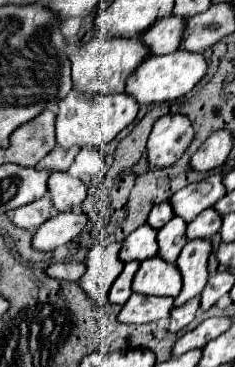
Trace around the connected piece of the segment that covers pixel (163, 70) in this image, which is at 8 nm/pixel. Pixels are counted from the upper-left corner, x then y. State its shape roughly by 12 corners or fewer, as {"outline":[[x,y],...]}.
{"outline":[[199,53],[147,57],[125,93],[139,105],[173,101],[207,73]]}

